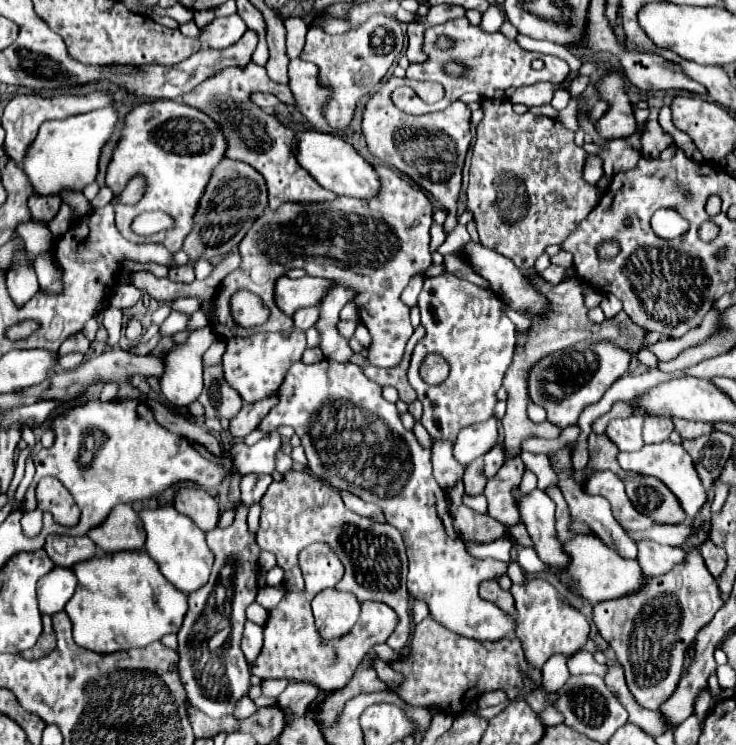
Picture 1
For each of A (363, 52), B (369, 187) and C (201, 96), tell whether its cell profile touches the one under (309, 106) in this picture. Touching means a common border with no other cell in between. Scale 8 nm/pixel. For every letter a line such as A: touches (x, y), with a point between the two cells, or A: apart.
A: touches (325, 89)
B: touches (324, 132)
C: touches (295, 101)

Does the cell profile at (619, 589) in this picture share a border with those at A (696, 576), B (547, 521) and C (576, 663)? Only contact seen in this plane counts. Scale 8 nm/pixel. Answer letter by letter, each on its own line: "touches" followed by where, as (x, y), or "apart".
A: touches (622, 596)
B: touches (569, 557)
C: apart

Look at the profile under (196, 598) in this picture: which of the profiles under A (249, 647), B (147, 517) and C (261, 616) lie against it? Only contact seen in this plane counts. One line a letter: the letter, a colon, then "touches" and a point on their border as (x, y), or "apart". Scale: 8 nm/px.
A: touches (239, 644)
B: touches (212, 565)
C: touches (247, 608)

